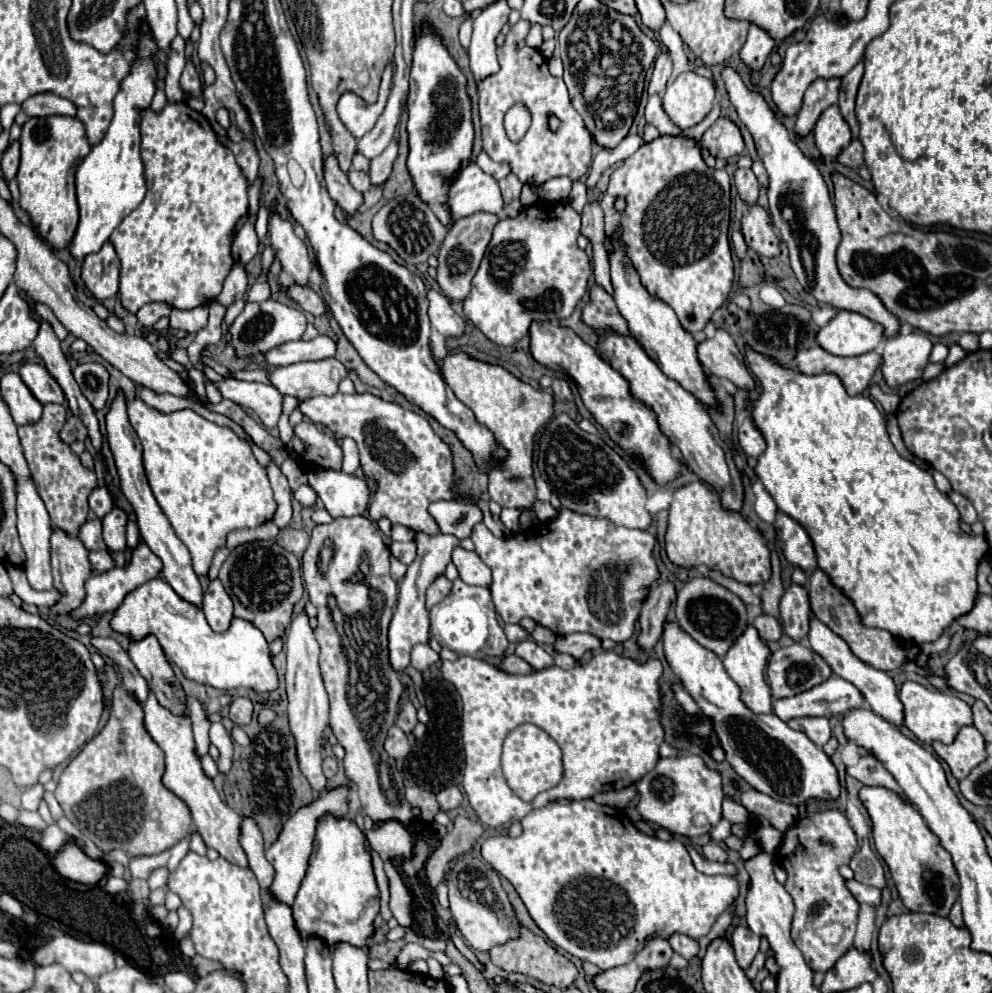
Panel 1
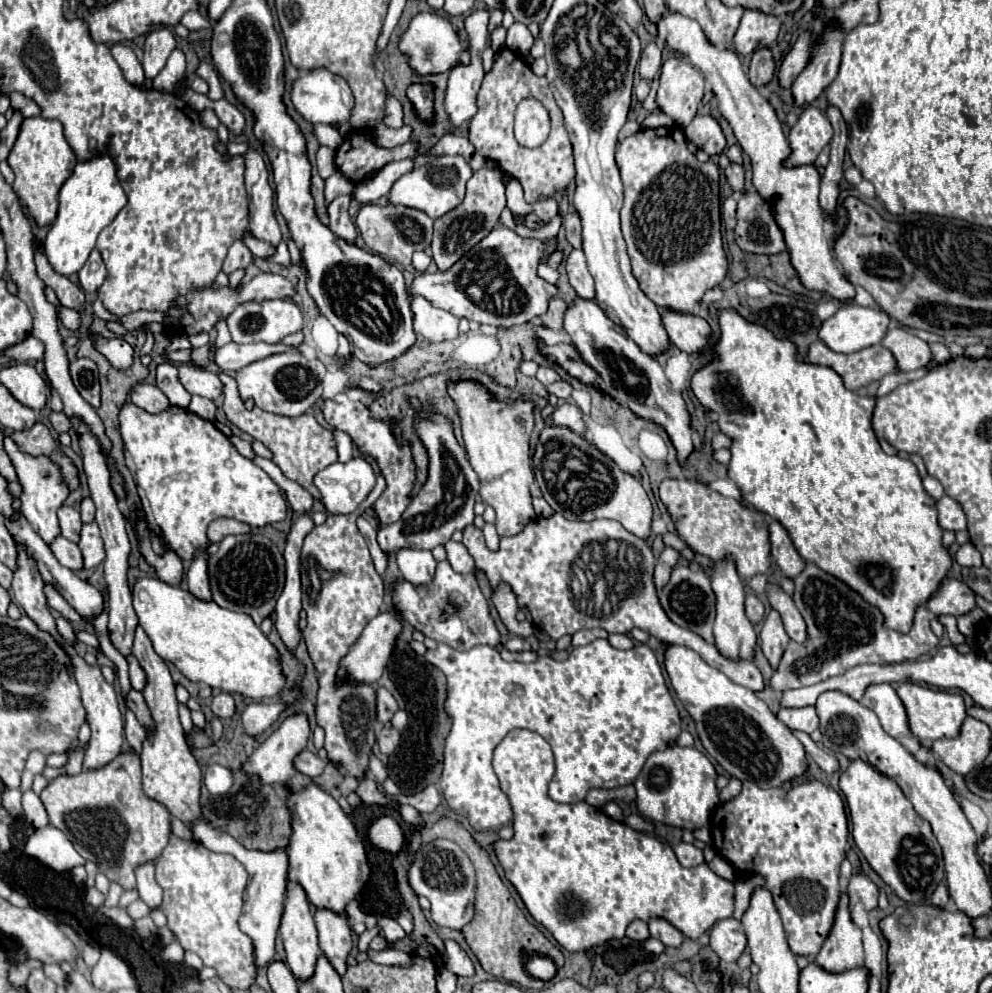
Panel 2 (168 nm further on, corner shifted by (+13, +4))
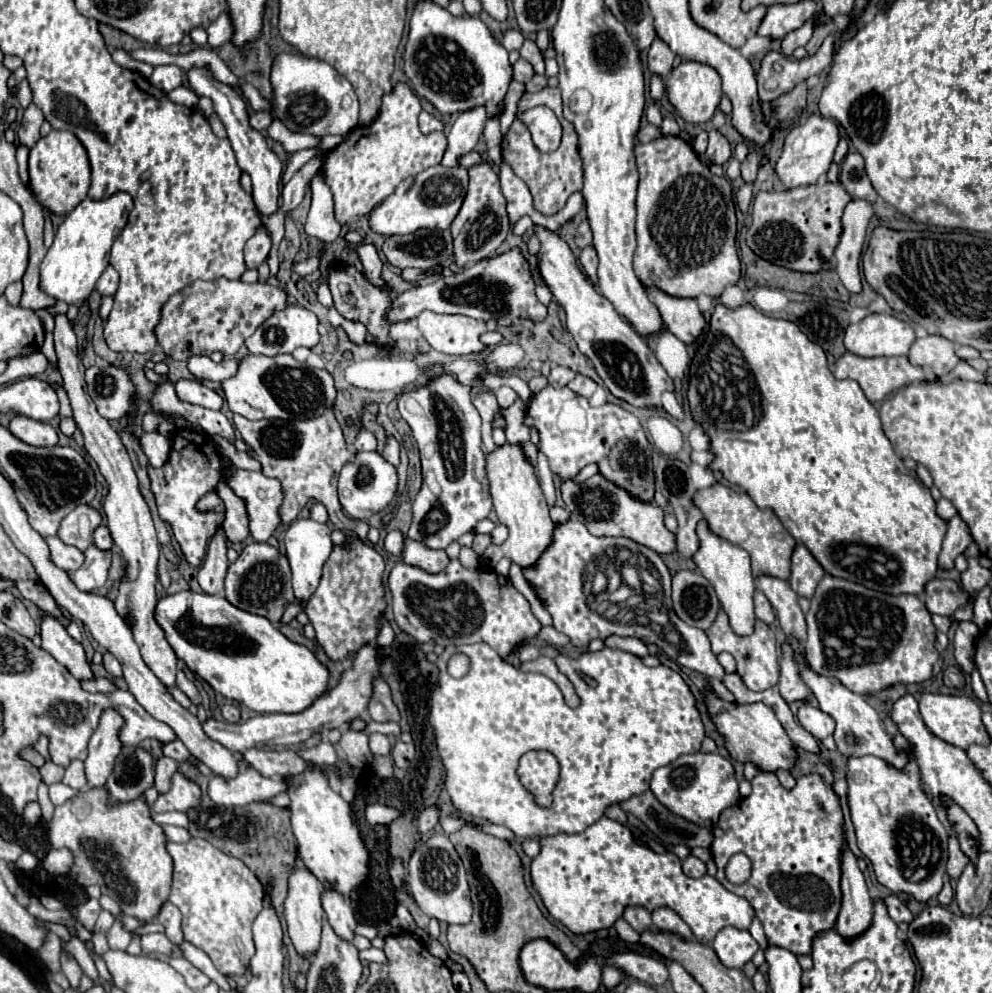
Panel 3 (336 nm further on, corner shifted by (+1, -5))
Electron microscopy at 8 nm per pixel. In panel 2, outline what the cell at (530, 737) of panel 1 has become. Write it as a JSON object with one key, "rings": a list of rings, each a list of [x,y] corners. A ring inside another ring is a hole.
{"rings":[[[515,729],[511,733],[507,733],[507,737],[499,743],[499,747],[495,749],[493,753],[493,769],[499,777],[499,783],[501,783],[501,789],[507,793],[507,797],[511,799],[511,805],[513,805],[513,813],[515,813],[515,821],[513,821],[513,829],[515,829],[515,837],[511,841],[497,841],[495,843],[495,851],[497,851],[497,857],[501,861],[501,865],[505,867],[505,877],[515,885],[515,889],[519,891],[521,899],[525,901],[529,913],[533,915],[535,921],[539,921],[541,925],[545,925],[553,937],[559,941],[561,947],[565,947],[567,951],[585,951],[585,949],[591,949],[591,947],[597,947],[597,945],[603,945],[611,939],[621,939],[625,935],[625,929],[627,925],[633,921],[633,919],[651,919],[651,915],[655,917],[663,917],[667,919],[669,923],[673,923],[685,937],[691,937],[691,939],[697,939],[701,937],[707,929],[711,929],[713,923],[721,921],[721,919],[727,919],[727,917],[733,917],[733,883],[715,875],[707,863],[701,863],[697,867],[691,867],[691,869],[685,869],[679,865],[673,849],[661,841],[657,841],[655,837],[649,837],[645,833],[639,833],[635,829],[631,829],[629,825],[621,823],[621,821],[615,821],[615,819],[609,819],[601,809],[595,809],[591,805],[587,805],[585,801],[583,803],[575,803],[571,807],[567,805],[561,805],[561,803],[555,803],[549,795],[547,795],[547,785],[551,781],[551,773],[547,777],[547,769],[545,767],[555,767],[553,763],[553,751],[551,751],[551,745],[537,733],[533,731],[527,731],[527,729]]]}

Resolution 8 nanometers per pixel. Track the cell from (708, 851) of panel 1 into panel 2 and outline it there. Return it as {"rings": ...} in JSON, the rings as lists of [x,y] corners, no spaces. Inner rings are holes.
{"rings":[[[677,843],[677,845],[673,845],[673,851],[675,851],[675,855],[677,855],[677,861],[679,861],[683,867],[695,867],[695,865],[705,863],[701,849],[697,849],[697,847],[691,845],[691,843]]]}

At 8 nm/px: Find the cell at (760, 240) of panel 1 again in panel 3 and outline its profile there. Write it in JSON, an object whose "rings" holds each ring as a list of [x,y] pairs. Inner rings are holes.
{"rings":[[[817,182],[817,186],[783,188],[759,192],[753,200],[751,226],[747,230],[747,246],[763,260],[797,272],[817,272],[821,262],[817,254],[833,258],[833,250],[841,234],[841,214],[851,200],[841,184]]]}

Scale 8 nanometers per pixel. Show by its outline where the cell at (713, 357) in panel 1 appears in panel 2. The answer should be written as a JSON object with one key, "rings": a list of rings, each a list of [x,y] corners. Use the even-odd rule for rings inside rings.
{"rings":[[[673,309],[661,311],[661,323],[675,347],[679,347],[685,353],[697,353],[705,347],[711,327],[705,319]]]}

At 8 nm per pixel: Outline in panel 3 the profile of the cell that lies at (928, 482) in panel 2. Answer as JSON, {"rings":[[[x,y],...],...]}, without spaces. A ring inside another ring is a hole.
{"rings":[[[941,498],[941,500],[937,502],[937,514],[939,514],[943,520],[951,520],[951,518],[957,514],[957,510],[955,510],[955,506],[953,506],[947,498]]]}

